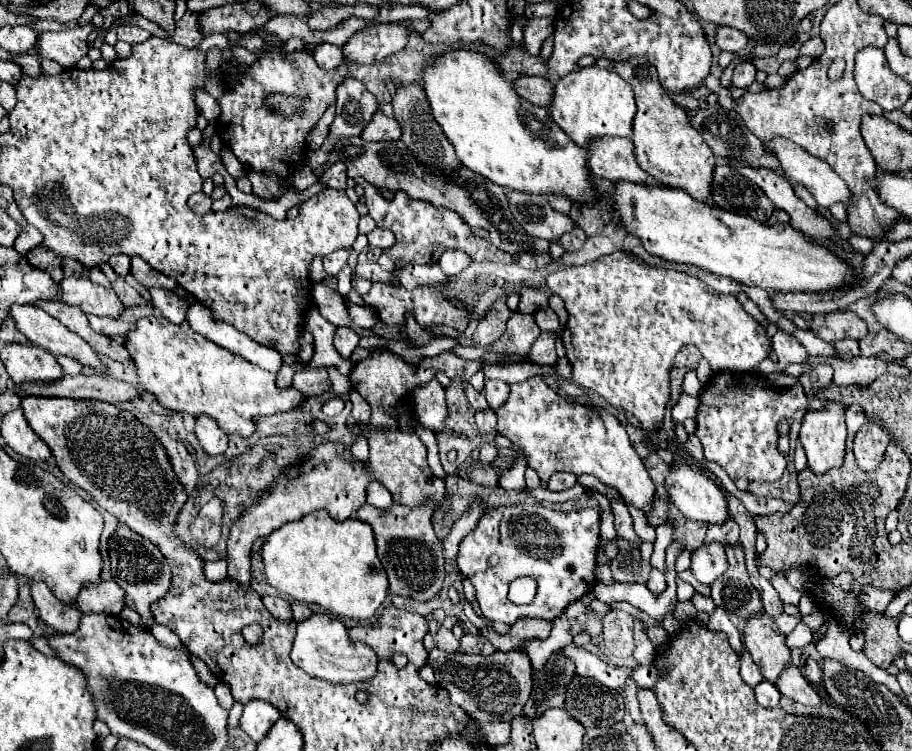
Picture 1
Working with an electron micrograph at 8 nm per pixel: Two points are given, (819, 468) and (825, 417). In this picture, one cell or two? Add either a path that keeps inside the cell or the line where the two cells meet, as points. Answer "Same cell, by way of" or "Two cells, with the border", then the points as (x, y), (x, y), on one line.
Same cell, by way of (811, 442)

